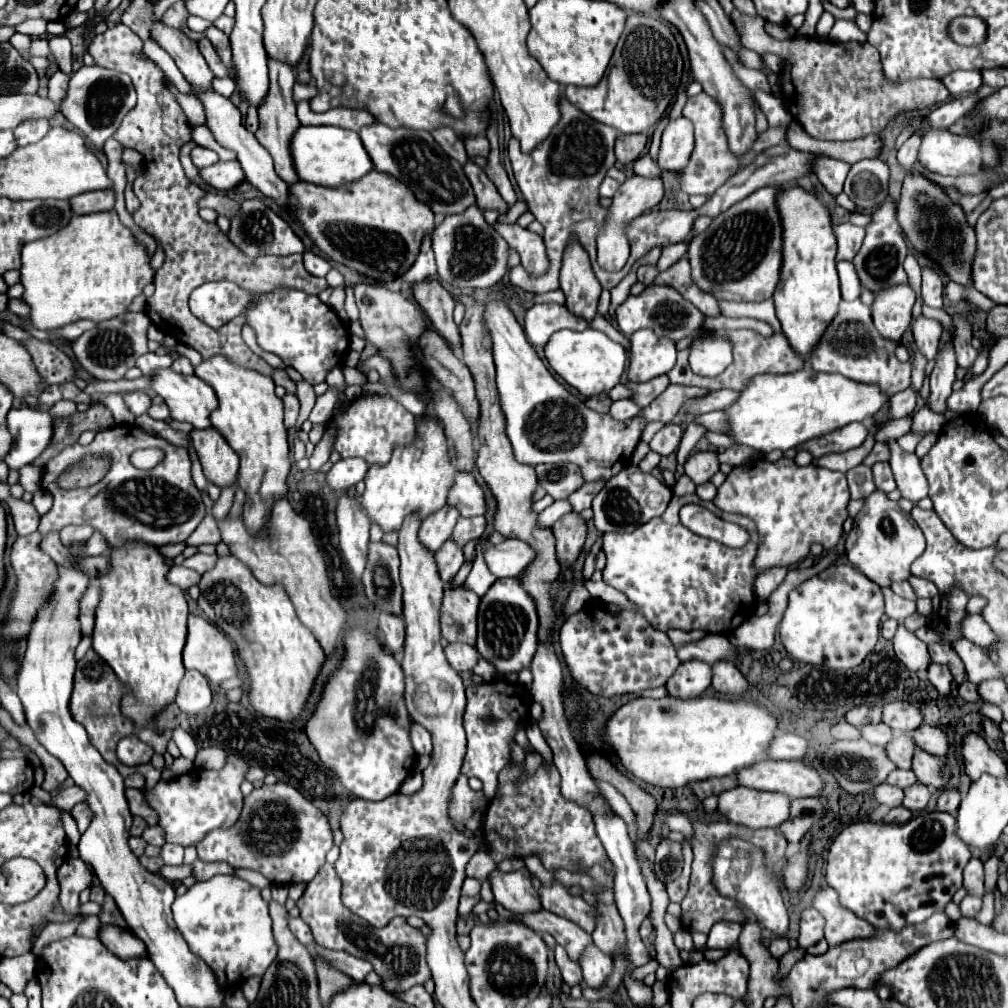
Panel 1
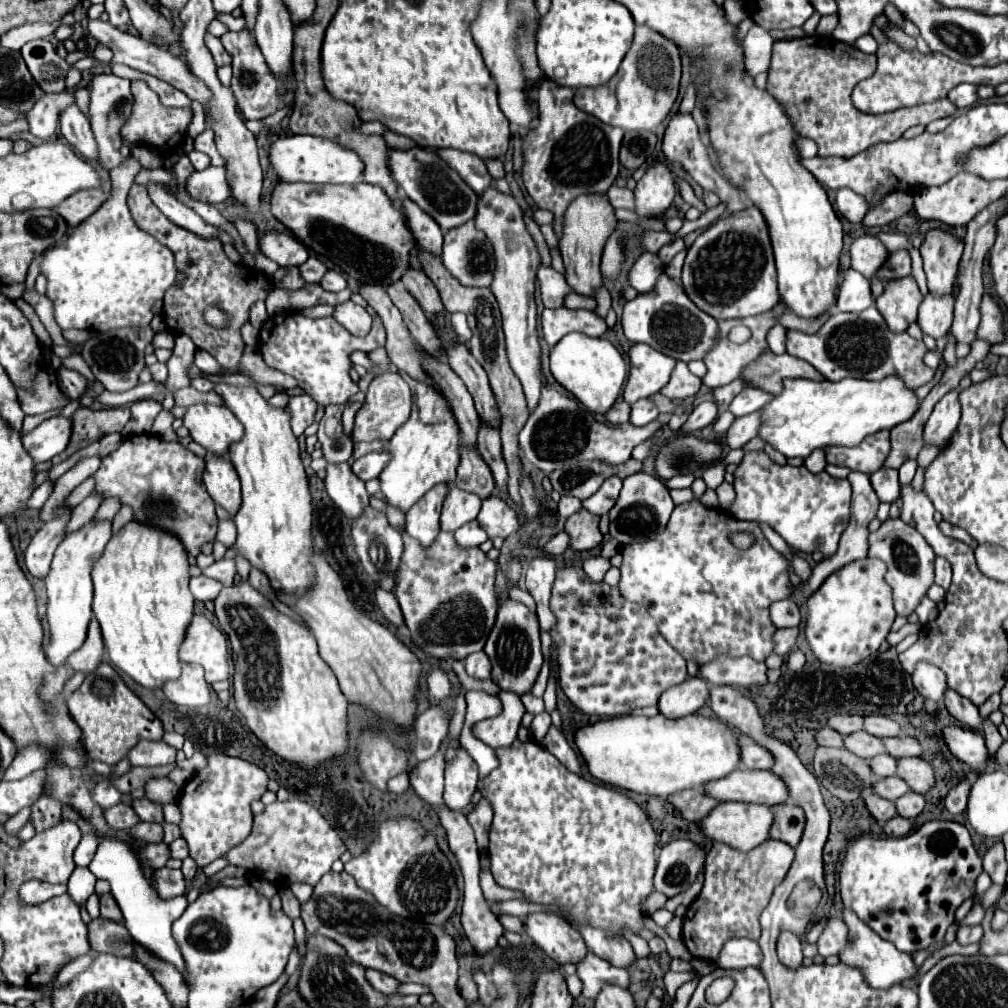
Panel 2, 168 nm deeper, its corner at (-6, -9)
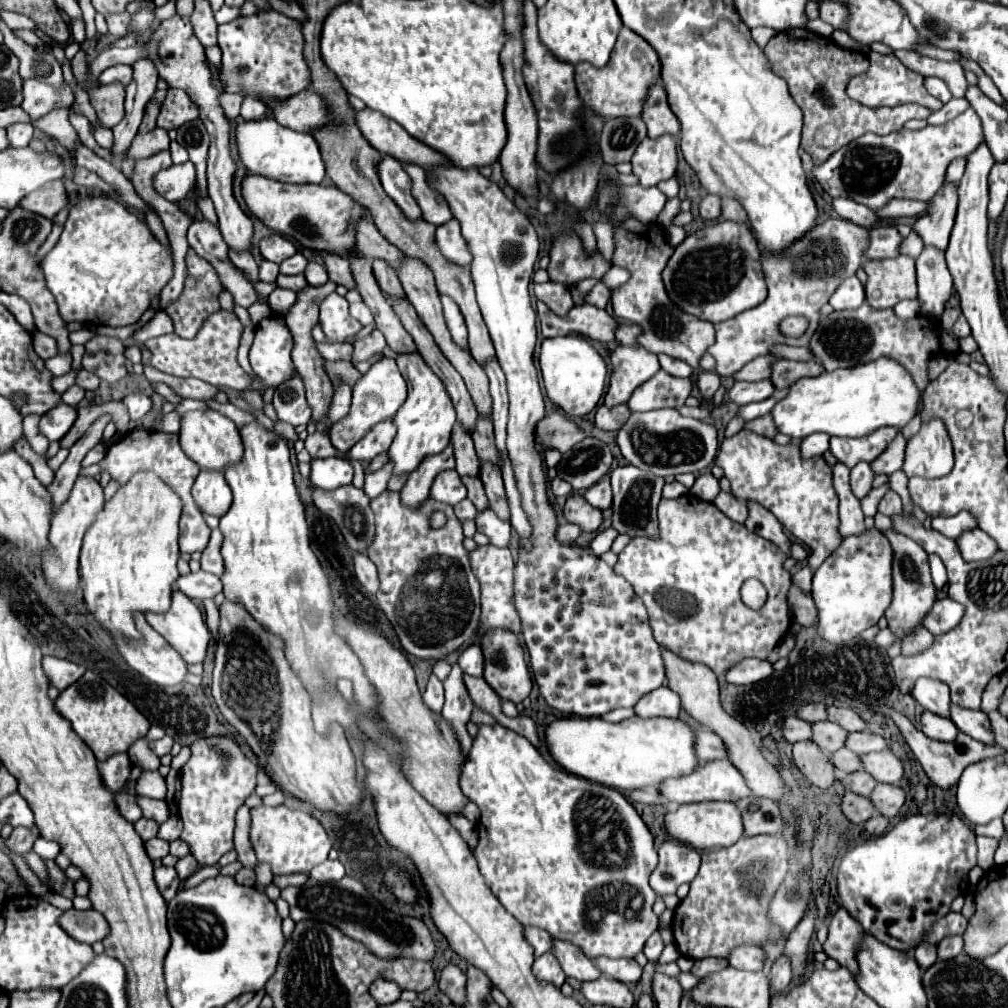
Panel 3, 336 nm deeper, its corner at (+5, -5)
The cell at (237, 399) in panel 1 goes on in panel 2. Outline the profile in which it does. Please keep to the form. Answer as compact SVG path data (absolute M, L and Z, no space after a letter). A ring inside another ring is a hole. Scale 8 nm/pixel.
M218 382L214 392L244 424L244 436L230 444L228 450L242 482L242 508L234 516L238 528L236 546L229 548L224 557L242 554L252 566L268 574L272 588L302 594L312 580L312 498L300 460L298 440L290 430L290 412L270 406L256 386L230 386Z

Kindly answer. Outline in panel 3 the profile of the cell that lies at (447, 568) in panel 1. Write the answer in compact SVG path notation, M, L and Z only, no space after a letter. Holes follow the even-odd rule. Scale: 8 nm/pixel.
M461 500L459 504L455 504L455 514L457 514L457 518L461 520L461 522L465 522L465 520L469 520L469 518L475 518L477 516L477 512L475 512L475 506L471 504L471 500Z

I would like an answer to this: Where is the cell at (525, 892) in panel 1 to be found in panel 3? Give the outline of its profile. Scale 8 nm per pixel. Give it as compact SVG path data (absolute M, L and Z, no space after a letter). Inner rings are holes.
M557 940L553 952L569 978L575 978L579 982L593 982L601 978L601 970L595 968L595 964L587 960L587 956L583 956L583 952L579 952L579 948L575 948L573 944L563 944Z

